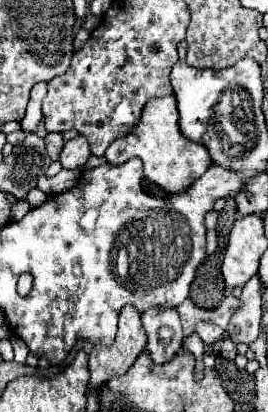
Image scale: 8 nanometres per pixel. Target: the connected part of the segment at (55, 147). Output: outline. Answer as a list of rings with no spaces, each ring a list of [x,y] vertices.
[[[47,133],[45,135],[45,145],[47,145],[47,153],[51,157],[51,161],[57,161],[57,155],[61,151],[61,147],[65,145],[61,133]]]

